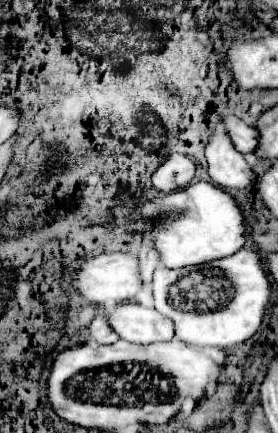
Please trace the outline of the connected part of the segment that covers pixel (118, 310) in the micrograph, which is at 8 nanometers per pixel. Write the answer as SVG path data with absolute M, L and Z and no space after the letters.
M118 304L106 312L114 332L134 344L154 344L174 338L174 322L154 308L140 304Z

